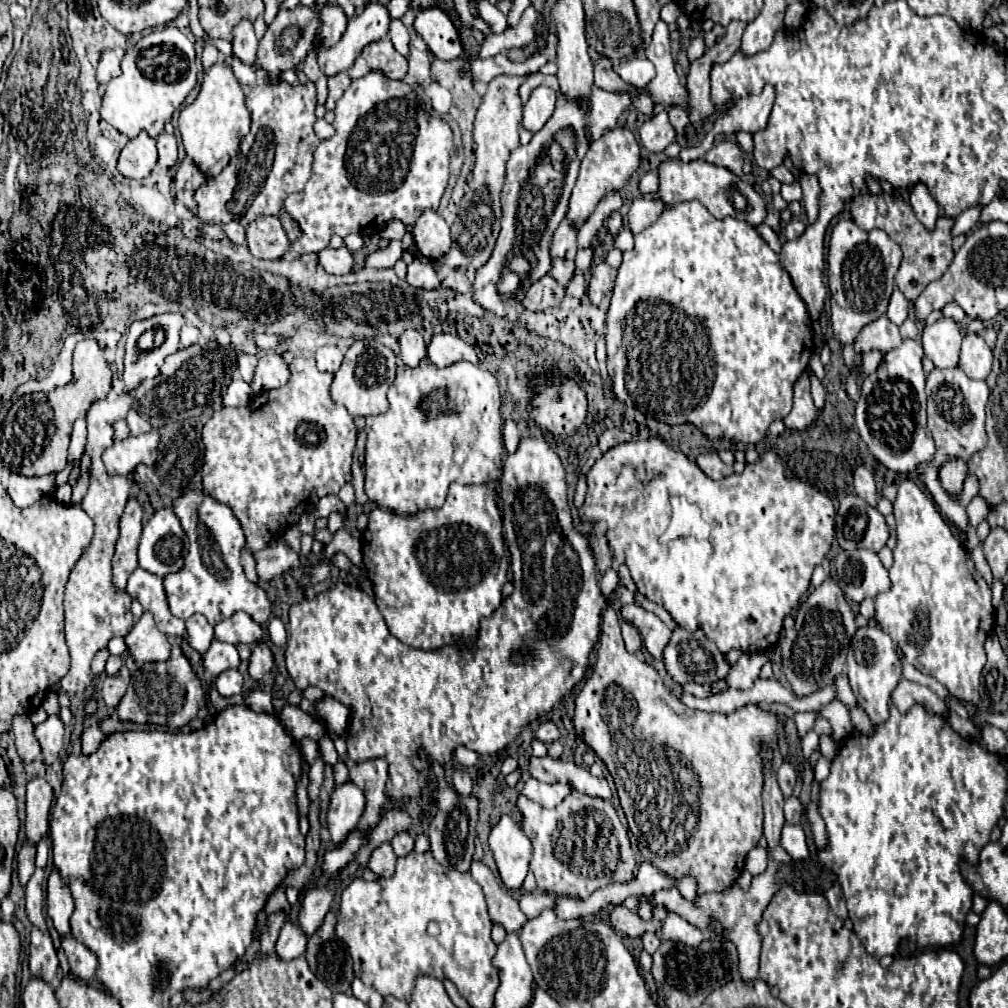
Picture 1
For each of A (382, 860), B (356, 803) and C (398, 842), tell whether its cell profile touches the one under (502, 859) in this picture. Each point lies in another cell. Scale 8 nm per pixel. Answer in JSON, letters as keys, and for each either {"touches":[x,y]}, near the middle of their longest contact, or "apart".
{"A":"apart","B":"apart","C":"apart"}

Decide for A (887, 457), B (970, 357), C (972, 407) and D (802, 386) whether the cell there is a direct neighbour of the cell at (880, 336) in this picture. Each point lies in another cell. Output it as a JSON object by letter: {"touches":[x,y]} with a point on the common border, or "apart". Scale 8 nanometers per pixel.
{"A":{"touches":[895,347]},"B":"apart","C":"apart","D":"apart"}

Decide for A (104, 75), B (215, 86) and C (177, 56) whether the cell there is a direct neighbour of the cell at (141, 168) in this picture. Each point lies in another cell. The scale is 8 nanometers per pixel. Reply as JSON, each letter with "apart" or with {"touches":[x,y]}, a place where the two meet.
{"A":"apart","B":"apart","C":{"touches":[145,132]}}

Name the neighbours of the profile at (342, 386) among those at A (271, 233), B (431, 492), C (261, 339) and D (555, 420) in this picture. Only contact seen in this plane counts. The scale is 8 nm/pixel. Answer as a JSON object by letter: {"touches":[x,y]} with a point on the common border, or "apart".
{"A":"apart","B":{"touches":[386,395]},"C":"apart","D":"apart"}

